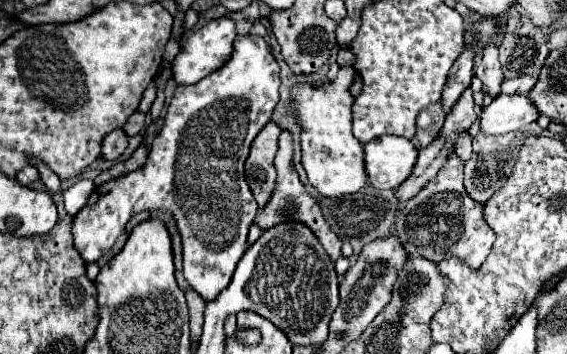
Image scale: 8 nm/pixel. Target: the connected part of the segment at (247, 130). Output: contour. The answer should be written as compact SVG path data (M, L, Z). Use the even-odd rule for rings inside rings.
M254 34L238 36L234 42L232 58L222 68L202 78L202 82L196 82L192 86L178 86L168 106L164 128L152 142L148 162L142 168L96 188L88 198L86 206L74 216L72 234L74 246L80 256L88 264L98 262L124 234L124 228L134 214L164 210L174 216L182 236L184 278L198 294L202 294L204 300L214 300L228 286L236 262L248 248L248 228L254 222L258 206L244 178L244 162L248 158L252 140L272 118L272 110L280 100L278 88L280 66L274 60L270 46L264 42L264 38Z

